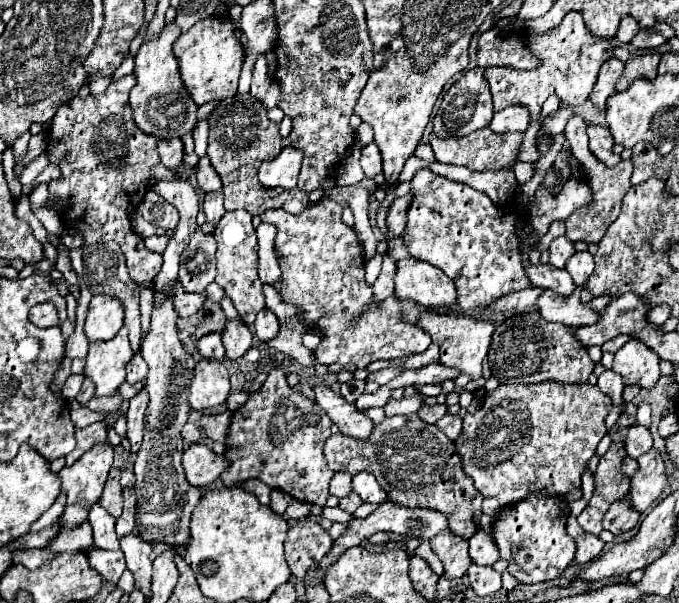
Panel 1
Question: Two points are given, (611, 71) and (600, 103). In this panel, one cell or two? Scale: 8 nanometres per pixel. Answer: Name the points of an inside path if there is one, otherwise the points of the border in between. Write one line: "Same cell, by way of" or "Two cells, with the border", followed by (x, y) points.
Same cell, by way of (605, 87)

